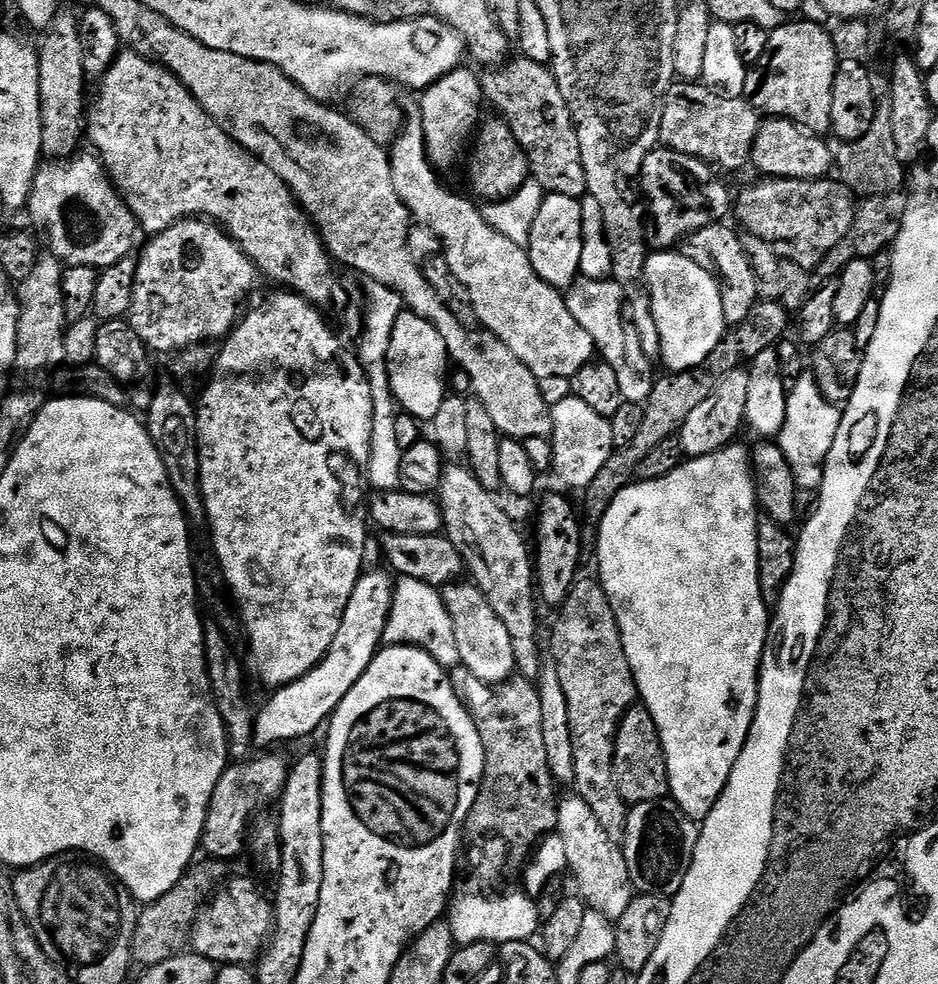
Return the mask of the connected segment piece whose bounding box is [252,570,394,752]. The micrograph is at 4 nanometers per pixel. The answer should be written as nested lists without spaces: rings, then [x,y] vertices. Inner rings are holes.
[[[368,570],[361,575],[354,586],[354,594],[350,594],[350,602],[346,602],[346,614],[342,614],[338,634],[334,642],[330,642],[330,650],[323,662],[316,664],[302,679],[277,689],[261,712],[257,713],[252,735],[255,751],[267,751],[271,749],[268,747],[284,740],[311,737],[318,726],[331,717],[384,644],[383,632],[390,618],[393,585],[393,577],[384,570]]]

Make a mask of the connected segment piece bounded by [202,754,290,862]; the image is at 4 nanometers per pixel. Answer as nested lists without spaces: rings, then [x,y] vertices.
[[[260,754],[256,756],[257,760],[244,762],[249,764],[229,763],[222,778],[218,778],[218,786],[214,786],[214,794],[210,798],[202,841],[203,851],[208,851],[205,853],[211,859],[231,862],[243,848],[245,851],[246,841],[250,836],[248,823],[251,822],[252,815],[259,808],[264,808],[267,804],[275,805],[279,801],[288,782],[290,764],[280,756],[270,755],[272,754]]]

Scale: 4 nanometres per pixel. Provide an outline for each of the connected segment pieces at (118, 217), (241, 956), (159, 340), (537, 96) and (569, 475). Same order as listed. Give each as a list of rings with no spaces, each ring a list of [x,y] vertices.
[[[91,153],[80,155],[48,160],[41,165],[31,188],[27,211],[46,234],[51,255],[63,265],[103,270],[135,251],[140,227],[99,159]]]
[[[230,880],[211,897],[210,902],[197,915],[196,925],[192,927],[190,948],[200,955],[197,957],[220,966],[248,966],[259,957],[272,939],[274,904],[269,897],[267,900],[266,897],[259,896],[246,881]]]
[[[189,218],[186,220],[178,220],[172,224],[165,232],[157,232],[151,237],[152,240],[144,248],[144,253],[139,253],[136,261],[136,281],[134,282],[134,294],[132,295],[132,305],[126,317],[132,329],[138,334],[138,338],[142,338],[142,342],[153,353],[168,352],[167,354],[175,354],[189,348],[195,344],[206,344],[209,342],[220,342],[227,337],[228,333],[236,327],[242,316],[242,307],[240,303],[251,294],[256,288],[256,276],[258,277],[258,269],[256,263],[252,261],[243,252],[239,244],[220,227],[219,224],[207,218]]]
[[[522,55],[515,59],[507,66],[496,66],[483,73],[485,101],[500,111],[497,112],[499,119],[506,121],[522,146],[531,179],[540,184],[545,193],[580,200],[588,190],[586,170],[582,166],[576,123],[572,121],[566,98],[562,98],[556,76],[547,64],[530,62]]]
[[[573,395],[552,406],[550,411],[552,413],[550,443],[552,443],[552,460],[556,463],[556,472],[570,487],[583,490],[590,482],[594,482],[598,470],[602,470],[602,466],[606,466],[606,458],[610,458],[610,454],[614,450],[611,438],[611,419],[598,414],[591,406],[586,406],[586,402],[582,402],[582,398]]]

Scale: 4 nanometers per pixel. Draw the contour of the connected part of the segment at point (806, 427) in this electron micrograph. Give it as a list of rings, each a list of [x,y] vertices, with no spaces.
[[[797,376],[797,385],[788,390],[786,422],[778,437],[782,454],[786,454],[790,470],[794,470],[797,488],[819,489],[821,482],[824,481],[826,458],[830,454],[830,446],[834,446],[834,438],[838,438],[841,415],[841,409],[830,403],[822,394],[815,376]]]

